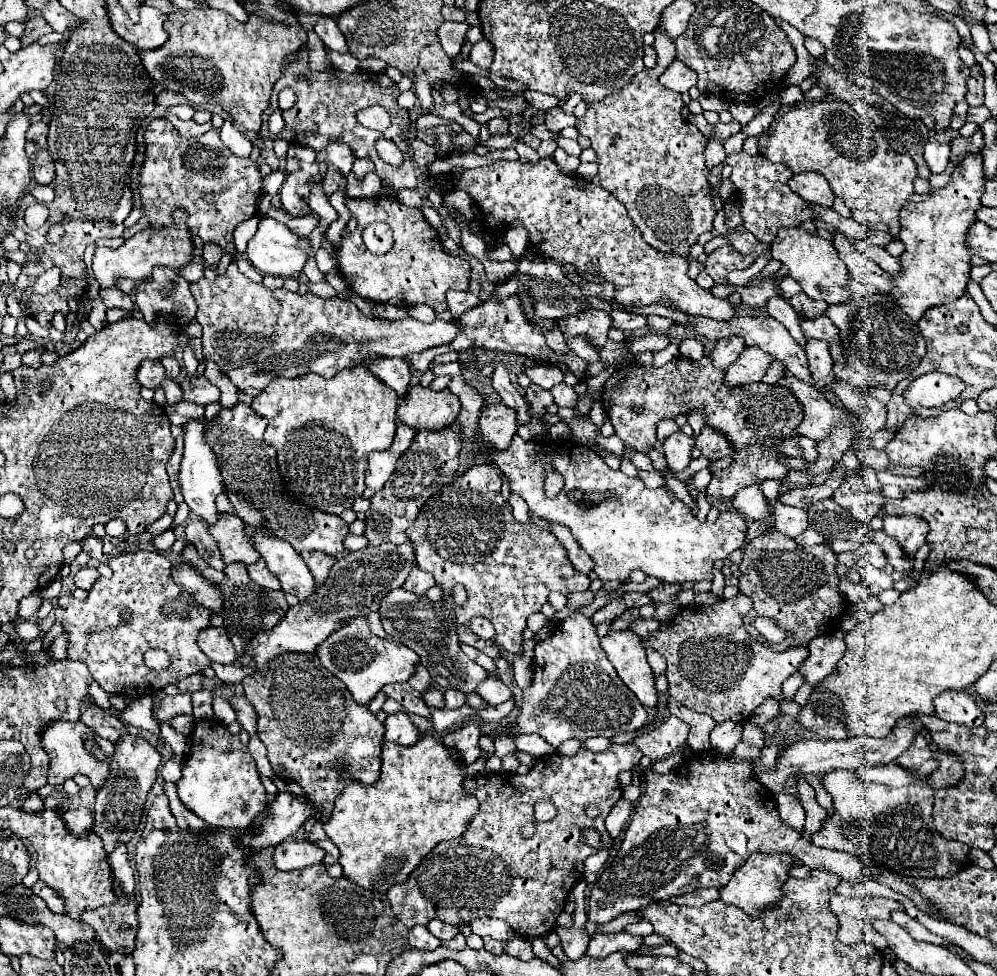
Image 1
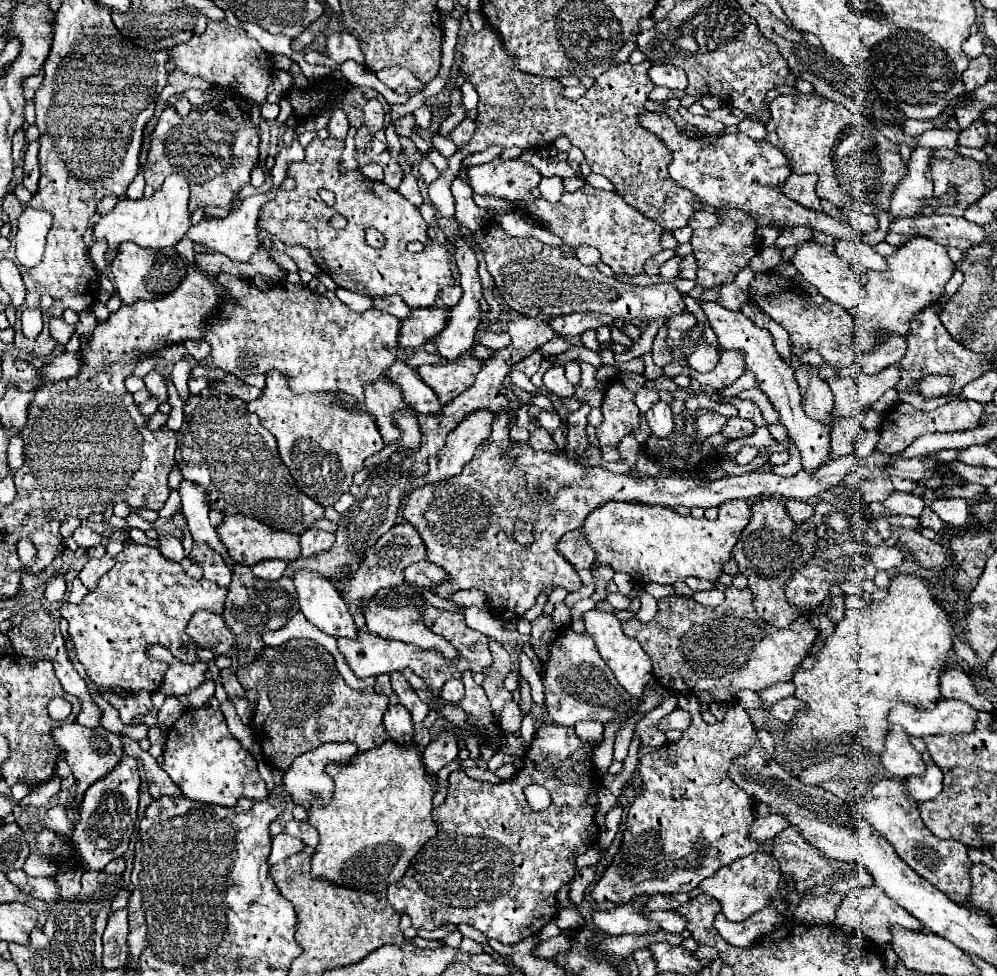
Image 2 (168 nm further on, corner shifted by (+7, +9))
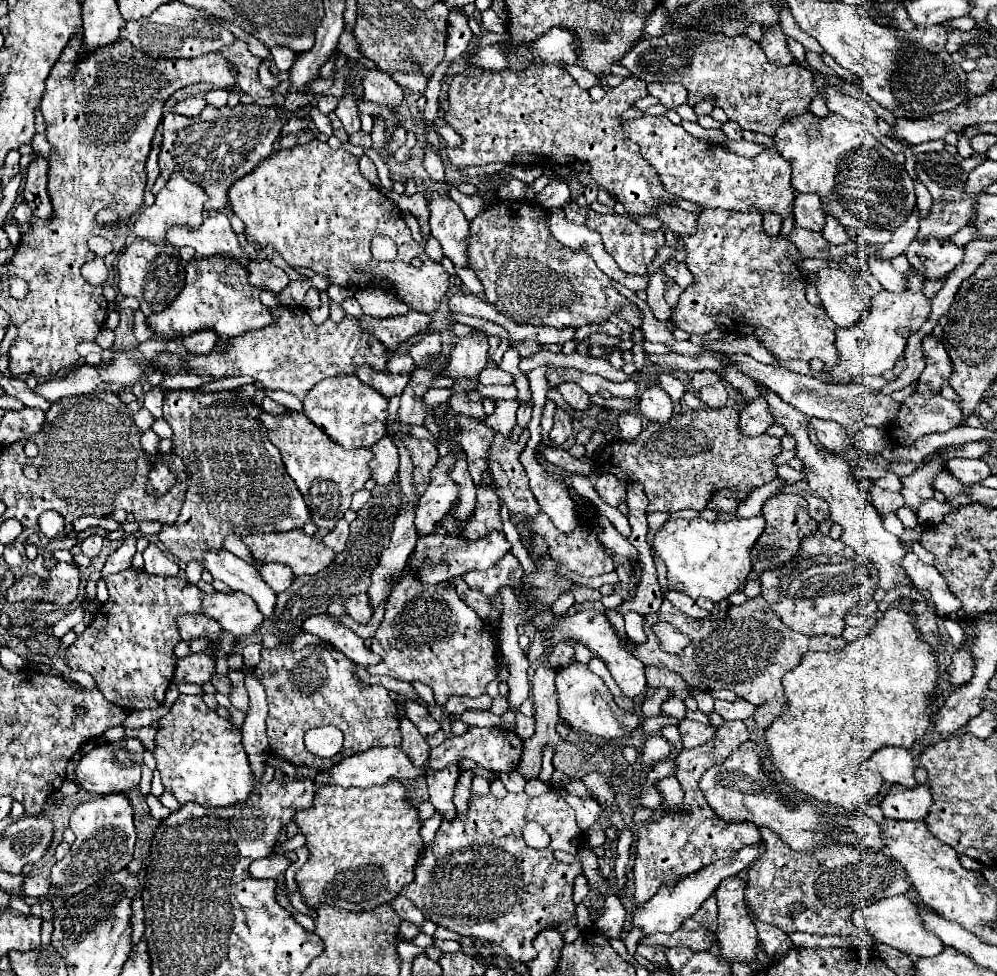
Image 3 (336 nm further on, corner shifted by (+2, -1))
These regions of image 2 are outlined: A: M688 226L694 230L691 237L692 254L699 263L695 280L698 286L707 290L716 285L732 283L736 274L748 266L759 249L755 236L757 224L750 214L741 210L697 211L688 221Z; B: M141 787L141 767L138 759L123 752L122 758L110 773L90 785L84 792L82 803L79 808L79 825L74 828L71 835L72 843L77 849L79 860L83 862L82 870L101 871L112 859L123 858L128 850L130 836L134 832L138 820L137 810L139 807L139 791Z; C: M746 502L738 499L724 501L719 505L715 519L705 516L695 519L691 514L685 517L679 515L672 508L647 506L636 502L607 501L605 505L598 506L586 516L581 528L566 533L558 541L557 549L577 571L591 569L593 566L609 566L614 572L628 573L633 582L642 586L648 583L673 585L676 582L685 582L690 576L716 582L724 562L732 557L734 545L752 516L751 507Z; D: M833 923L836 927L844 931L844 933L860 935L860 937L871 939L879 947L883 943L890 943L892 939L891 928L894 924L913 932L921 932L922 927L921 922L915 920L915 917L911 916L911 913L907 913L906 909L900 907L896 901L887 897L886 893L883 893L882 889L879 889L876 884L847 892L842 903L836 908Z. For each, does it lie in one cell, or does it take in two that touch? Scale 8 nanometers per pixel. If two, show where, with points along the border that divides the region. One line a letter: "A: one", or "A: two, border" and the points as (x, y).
A: two, border (717, 212), (718, 221), (711, 228), (696, 228), (694, 230)
B: one
C: two, border (581, 528), (581, 534), (594, 553), (593, 565)
D: one

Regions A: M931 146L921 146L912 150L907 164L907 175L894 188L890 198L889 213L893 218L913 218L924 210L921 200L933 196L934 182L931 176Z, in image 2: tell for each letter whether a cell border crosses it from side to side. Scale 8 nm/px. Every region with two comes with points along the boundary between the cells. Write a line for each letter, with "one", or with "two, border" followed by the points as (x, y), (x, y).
A: one

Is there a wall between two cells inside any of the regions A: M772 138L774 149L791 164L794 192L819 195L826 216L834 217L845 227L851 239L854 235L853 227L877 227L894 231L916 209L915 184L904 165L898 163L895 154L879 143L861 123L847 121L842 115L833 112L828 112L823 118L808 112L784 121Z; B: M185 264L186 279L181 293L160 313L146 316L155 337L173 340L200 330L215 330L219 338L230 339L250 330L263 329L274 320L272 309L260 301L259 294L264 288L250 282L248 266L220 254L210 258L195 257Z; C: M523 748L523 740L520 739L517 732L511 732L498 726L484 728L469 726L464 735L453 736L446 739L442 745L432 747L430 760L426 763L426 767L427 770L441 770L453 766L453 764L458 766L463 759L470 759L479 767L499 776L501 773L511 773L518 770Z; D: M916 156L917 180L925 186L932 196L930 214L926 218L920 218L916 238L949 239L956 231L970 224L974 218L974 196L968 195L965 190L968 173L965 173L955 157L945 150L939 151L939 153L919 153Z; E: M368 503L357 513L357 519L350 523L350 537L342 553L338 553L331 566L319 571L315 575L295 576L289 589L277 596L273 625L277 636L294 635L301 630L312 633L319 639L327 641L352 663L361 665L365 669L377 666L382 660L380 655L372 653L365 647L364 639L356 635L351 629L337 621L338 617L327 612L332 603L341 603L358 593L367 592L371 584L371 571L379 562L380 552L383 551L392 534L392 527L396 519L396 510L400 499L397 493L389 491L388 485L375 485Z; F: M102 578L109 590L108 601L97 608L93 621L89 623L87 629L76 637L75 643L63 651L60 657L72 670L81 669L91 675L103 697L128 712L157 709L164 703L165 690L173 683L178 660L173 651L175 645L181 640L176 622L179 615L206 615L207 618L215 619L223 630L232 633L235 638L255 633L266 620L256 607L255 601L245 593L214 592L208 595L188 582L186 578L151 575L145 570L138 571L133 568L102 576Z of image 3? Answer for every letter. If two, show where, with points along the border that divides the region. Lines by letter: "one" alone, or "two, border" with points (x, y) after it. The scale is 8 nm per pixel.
A: one
B: one
C: one
D: one
E: two, border (326, 612), (309, 616), (302, 623), (302, 629)
F: one

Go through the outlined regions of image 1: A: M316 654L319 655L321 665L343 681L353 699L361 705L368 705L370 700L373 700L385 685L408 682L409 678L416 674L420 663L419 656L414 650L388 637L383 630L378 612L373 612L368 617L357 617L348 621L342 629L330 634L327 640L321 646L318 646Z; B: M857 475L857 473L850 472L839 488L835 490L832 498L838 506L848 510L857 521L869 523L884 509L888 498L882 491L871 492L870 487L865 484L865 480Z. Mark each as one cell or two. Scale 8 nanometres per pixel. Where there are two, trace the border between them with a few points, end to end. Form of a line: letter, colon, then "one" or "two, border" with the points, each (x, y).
A: two, border (367, 617), (368, 628), (378, 636), (387, 637)
B: one

